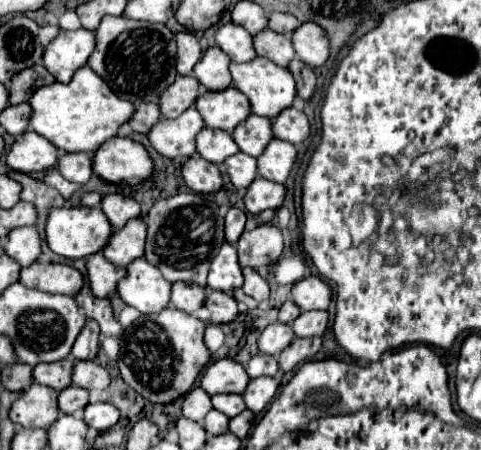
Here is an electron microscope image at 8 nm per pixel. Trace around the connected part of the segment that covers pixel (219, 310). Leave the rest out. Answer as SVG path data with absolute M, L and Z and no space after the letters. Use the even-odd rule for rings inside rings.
M210 292L206 296L206 308L212 312L214 324L228 324L238 316L236 300L226 292Z

